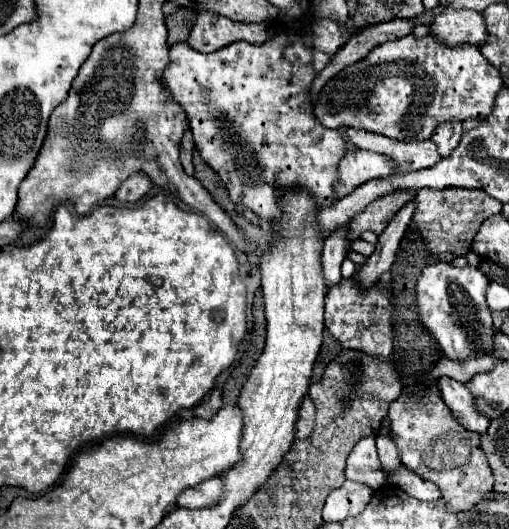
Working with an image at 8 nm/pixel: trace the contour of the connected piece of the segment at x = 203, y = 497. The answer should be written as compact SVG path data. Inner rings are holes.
M211 478L201 482L195 488L189 488L185 492L179 494L177 498L177 506L181 508L189 508L189 510L201 510L201 508L209 508L213 504L221 502L221 496L225 494L225 484L221 478Z

